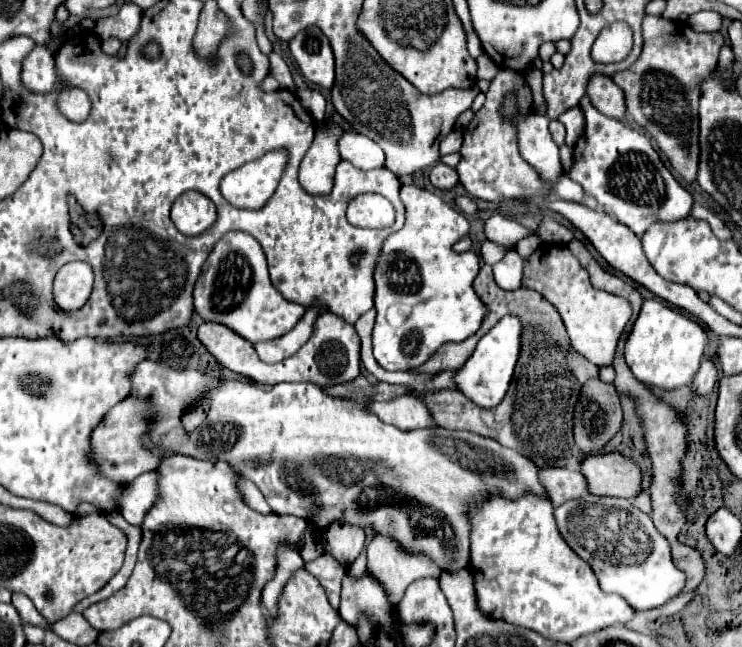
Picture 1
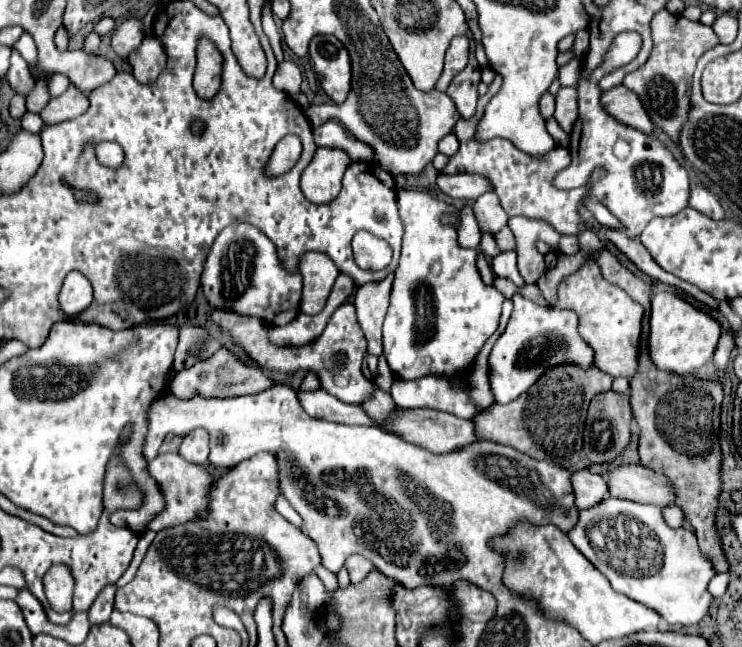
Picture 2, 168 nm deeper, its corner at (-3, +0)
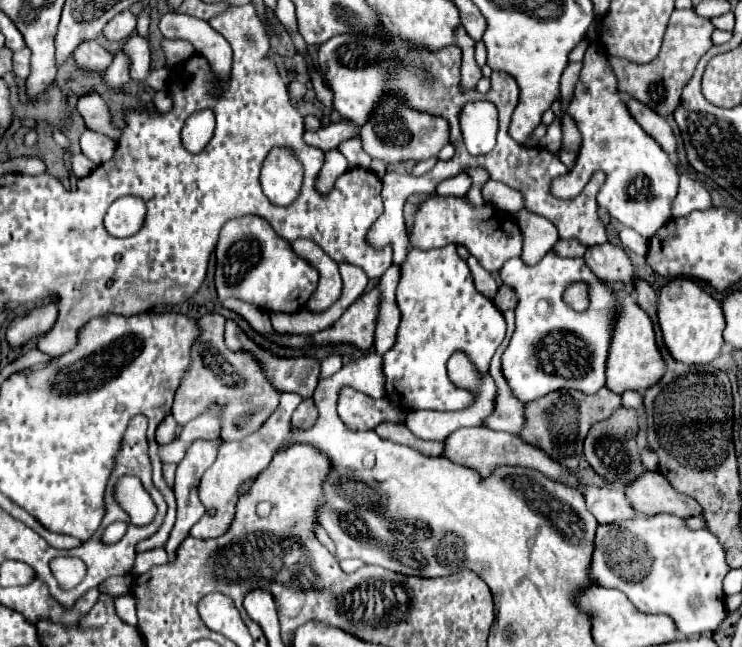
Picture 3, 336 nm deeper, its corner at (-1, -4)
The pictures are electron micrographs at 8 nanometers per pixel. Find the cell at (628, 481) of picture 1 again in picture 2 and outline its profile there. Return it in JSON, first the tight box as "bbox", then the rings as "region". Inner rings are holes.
{"bbox":[607,466,675,506],"region":[[[617,466],[607,472],[607,484],[613,498],[631,500],[639,504],[655,504],[655,506],[671,506],[675,504],[675,490],[671,482],[647,466]]]}

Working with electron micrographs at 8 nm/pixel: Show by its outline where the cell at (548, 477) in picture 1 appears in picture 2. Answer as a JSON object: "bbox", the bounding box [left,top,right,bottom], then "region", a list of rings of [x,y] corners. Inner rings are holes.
{"bbox":[571,470,609,510],"region":[[[589,470],[573,472],[571,482],[573,482],[573,490],[575,490],[575,504],[579,510],[593,508],[599,502],[603,502],[605,496],[609,496],[605,478],[599,474],[591,474]]]}

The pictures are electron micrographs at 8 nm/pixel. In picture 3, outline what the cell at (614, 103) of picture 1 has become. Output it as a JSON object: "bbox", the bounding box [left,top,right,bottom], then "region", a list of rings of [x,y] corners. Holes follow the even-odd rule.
{"bbox":[625,100,675,154],"region":[[[625,100],[625,106],[629,110],[629,114],[635,118],[635,122],[667,152],[673,154],[675,152],[675,136],[671,132],[671,126],[667,124],[667,120],[659,114],[655,114],[653,110],[649,110],[645,104],[637,102],[637,100]]]}

